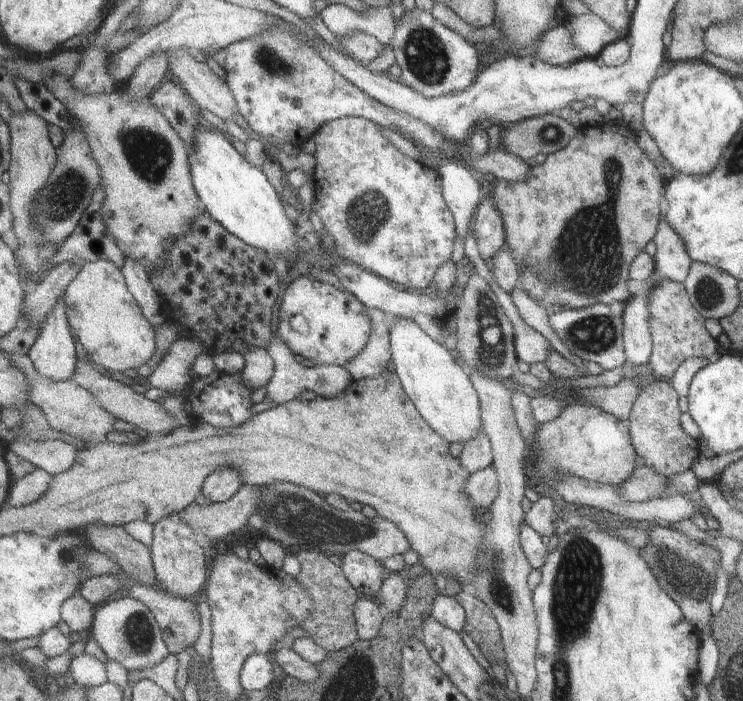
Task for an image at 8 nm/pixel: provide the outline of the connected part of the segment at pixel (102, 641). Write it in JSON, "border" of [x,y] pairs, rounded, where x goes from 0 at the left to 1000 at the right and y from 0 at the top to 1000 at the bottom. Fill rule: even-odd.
{"border":[[[160,853],[131,867],[127,874],[124,909],[145,942],[155,942],[171,956],[201,956],[217,947],[229,930],[219,910],[218,896],[207,874],[182,853]]]}

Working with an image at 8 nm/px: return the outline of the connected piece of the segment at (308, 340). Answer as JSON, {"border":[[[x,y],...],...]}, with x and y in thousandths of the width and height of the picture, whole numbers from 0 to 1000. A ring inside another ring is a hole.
{"border":[[[400,395],[381,412],[371,442],[373,478],[390,494],[402,512],[415,511],[427,521],[464,524],[494,494],[501,459],[490,435],[474,417],[427,399]]]}

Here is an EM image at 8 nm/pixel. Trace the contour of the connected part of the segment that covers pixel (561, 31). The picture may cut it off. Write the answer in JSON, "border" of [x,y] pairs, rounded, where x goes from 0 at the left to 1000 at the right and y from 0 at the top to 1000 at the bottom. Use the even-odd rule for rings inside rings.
{"border":[[[744,37],[731,53],[720,78],[724,86],[739,93],[760,96],[787,81],[787,77],[771,66],[769,49],[760,37]]]}

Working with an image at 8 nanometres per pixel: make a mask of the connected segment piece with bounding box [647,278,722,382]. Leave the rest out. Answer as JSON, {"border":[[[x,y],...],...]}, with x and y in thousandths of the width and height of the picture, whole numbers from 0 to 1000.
{"border":[[[884,399],[882,408],[871,414],[871,442],[873,442],[873,476],[876,501],[871,524],[890,544],[896,544],[907,534],[911,524],[925,511],[945,509],[956,516],[968,511],[972,499],[964,485],[949,471],[946,451],[942,451],[929,434],[917,404],[903,399]]]}

